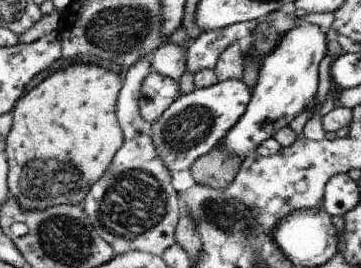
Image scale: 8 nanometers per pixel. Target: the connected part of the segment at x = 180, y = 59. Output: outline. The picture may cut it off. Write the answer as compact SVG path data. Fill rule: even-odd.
M170 41L161 45L151 54L152 71L178 81L187 71L187 50Z

